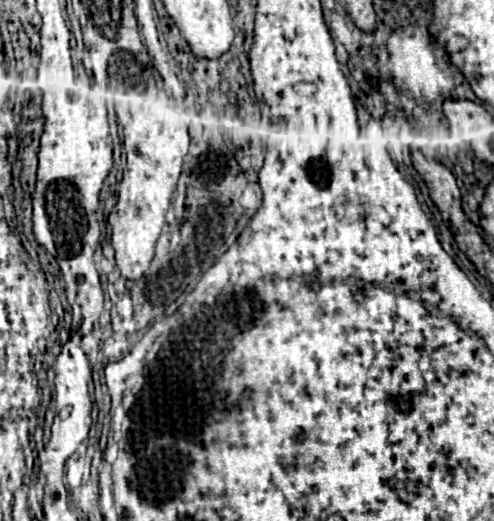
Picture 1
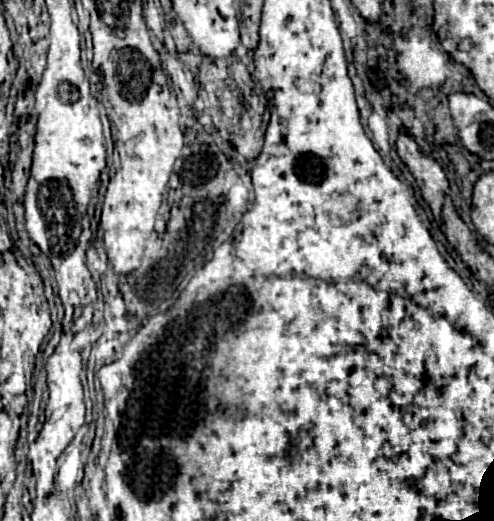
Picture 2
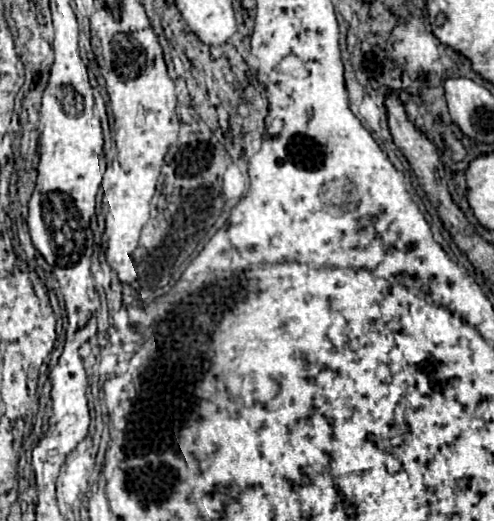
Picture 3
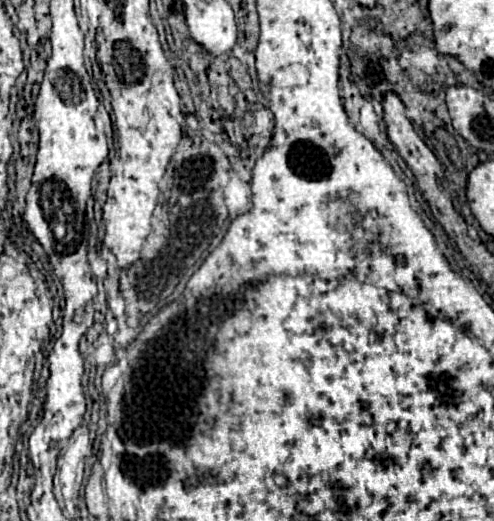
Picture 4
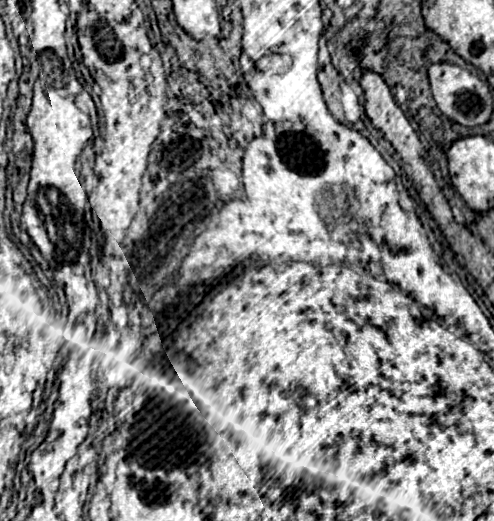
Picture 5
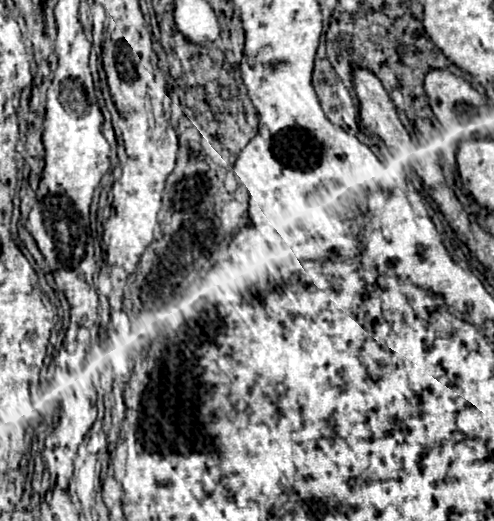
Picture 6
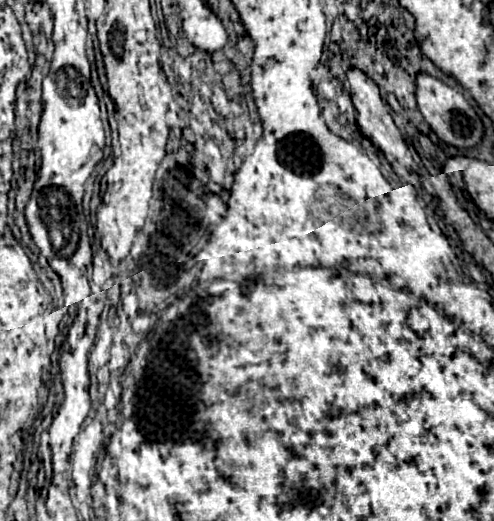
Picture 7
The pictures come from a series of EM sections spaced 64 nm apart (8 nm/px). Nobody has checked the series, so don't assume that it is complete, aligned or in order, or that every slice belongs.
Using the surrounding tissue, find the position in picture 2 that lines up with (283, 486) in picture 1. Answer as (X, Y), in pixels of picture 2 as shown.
(275, 486)

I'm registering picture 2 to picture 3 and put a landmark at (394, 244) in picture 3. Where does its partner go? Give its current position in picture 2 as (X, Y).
(398, 256)

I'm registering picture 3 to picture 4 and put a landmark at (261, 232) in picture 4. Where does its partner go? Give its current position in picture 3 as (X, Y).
(257, 220)

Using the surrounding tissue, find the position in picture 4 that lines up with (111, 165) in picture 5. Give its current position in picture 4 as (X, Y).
(125, 185)

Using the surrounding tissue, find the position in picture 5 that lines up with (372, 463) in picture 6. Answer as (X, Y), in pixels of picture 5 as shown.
(340, 435)

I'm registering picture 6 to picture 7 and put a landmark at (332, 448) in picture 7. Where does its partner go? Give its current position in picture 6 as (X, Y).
(335, 456)

